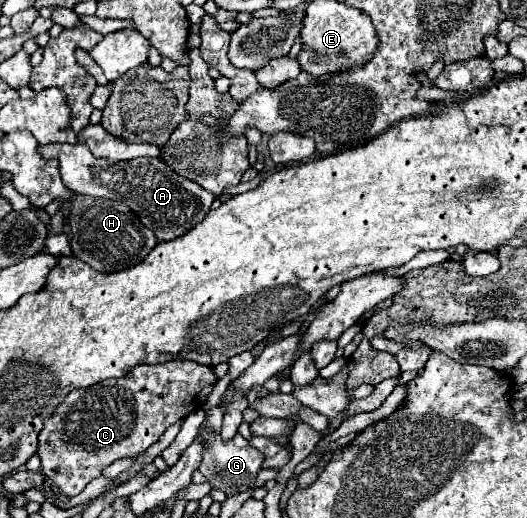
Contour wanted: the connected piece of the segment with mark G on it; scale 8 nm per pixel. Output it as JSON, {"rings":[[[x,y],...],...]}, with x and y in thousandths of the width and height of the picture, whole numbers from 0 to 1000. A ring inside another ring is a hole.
{"rings":[[[381,820],[378,824],[378,840],[381,840],[385,859],[389,859],[385,886],[378,894],[378,909],[389,917],[389,925],[400,932],[400,940],[423,948],[427,956],[446,956],[446,952],[469,948],[476,940],[476,932],[484,929],[491,905],[495,905],[499,875],[491,875],[488,867],[480,867],[472,859],[472,851],[461,847],[454,836],[442,847],[423,851],[419,836],[400,832],[389,820]]]}

